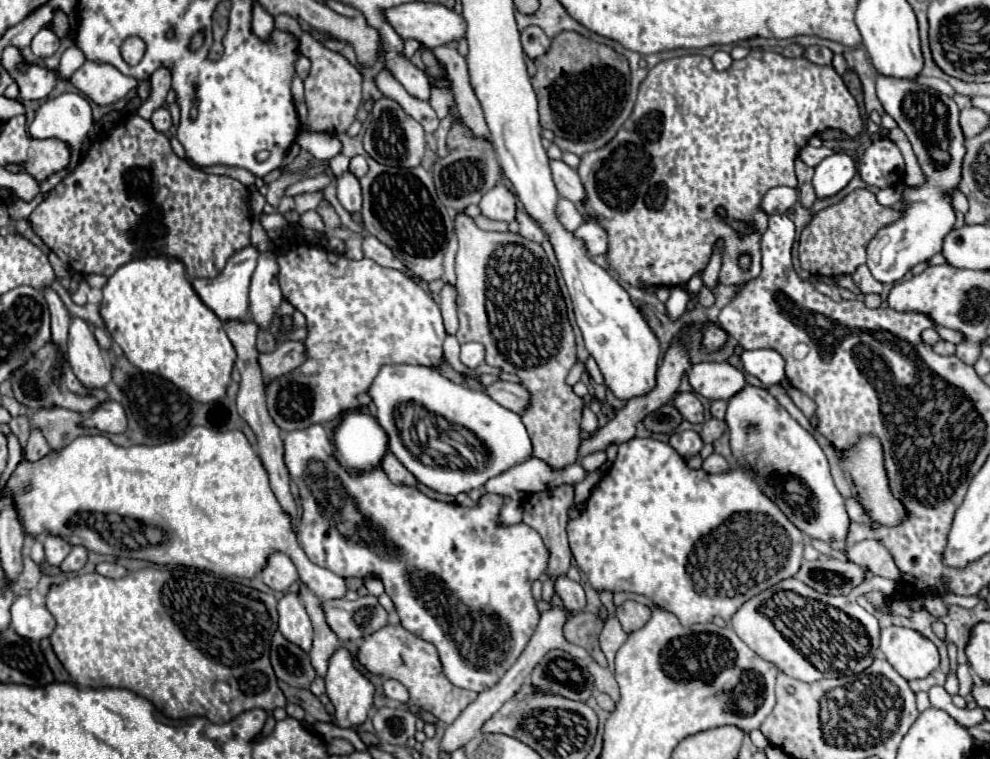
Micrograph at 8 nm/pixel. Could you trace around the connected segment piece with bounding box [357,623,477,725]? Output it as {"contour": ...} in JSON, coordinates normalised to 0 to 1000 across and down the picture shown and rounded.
{"contour":[[[405,821],[401,823],[389,823],[381,834],[373,837],[367,842],[363,858],[361,858],[361,871],[377,889],[385,889],[389,895],[399,895],[411,905],[415,913],[417,929],[437,939],[441,947],[447,953],[458,953],[466,937],[482,921],[480,910],[474,908],[464,908],[460,905],[447,887],[445,887],[445,871],[441,863],[441,855],[413,834]]]}

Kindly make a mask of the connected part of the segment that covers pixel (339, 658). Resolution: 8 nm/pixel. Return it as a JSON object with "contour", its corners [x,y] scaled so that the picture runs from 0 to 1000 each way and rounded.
{"contour":[[[342,855],[332,868],[332,884],[328,889],[330,916],[338,929],[338,953],[342,958],[361,960],[369,953],[377,929],[377,900],[357,879],[351,855]]]}

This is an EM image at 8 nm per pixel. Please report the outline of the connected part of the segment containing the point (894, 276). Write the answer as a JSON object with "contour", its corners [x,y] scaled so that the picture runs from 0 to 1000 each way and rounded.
{"contour":[[[888,99],[886,101],[886,128],[890,133],[894,149],[898,149],[906,159],[910,173],[916,178],[916,183],[922,194],[922,202],[926,207],[926,215],[934,231],[934,241],[930,241],[926,246],[914,244],[912,260],[910,260],[914,273],[910,275],[910,286],[902,294],[890,299],[876,325],[876,352],[880,354],[882,365],[890,373],[904,373],[904,370],[912,368],[920,357],[922,349],[938,344],[944,333],[948,333],[955,310],[965,296],[965,275],[963,275],[961,257],[967,249],[967,244],[971,241],[971,212],[975,207],[975,178],[971,175],[971,165],[969,165],[967,136],[961,128],[957,128],[940,115],[934,115],[930,109],[920,109],[914,104],[900,104],[900,101]]]}

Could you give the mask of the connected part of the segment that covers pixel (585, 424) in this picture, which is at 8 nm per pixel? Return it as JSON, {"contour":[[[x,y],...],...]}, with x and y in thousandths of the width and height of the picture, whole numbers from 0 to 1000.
{"contour":[[[595,536],[589,539],[589,555],[587,555],[587,563],[589,563],[593,570],[599,570],[599,568],[603,565],[603,549],[601,549],[601,544],[599,544]]]}

